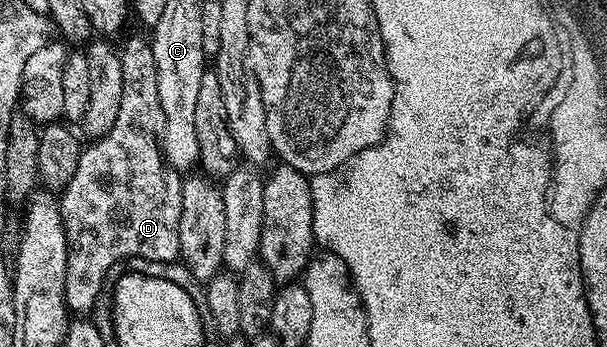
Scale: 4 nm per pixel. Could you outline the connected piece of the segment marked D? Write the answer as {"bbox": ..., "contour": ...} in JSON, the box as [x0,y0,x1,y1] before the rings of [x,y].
{"bbox":[59,37,181,315],"contour":[[[129,37],[125,46],[120,46],[121,62],[123,63],[123,99],[119,103],[119,116],[102,137],[90,140],[84,146],[79,155],[79,167],[75,167],[75,175],[67,183],[67,187],[60,194],[59,204],[61,207],[61,222],[65,224],[65,238],[67,239],[67,275],[65,276],[65,304],[74,314],[85,315],[89,309],[92,310],[97,303],[100,287],[104,275],[113,264],[120,261],[128,262],[129,257],[142,257],[145,261],[177,261],[181,256],[179,247],[179,215],[181,214],[181,187],[175,180],[169,181],[171,170],[165,153],[161,149],[161,141],[165,137],[165,120],[163,119],[163,103],[159,103],[159,75],[155,67],[155,55],[152,44],[141,37]]]}

